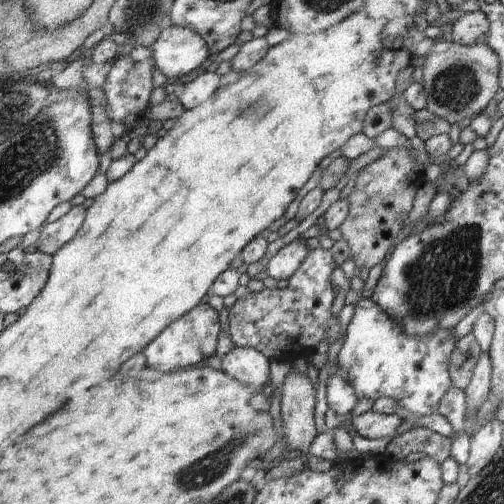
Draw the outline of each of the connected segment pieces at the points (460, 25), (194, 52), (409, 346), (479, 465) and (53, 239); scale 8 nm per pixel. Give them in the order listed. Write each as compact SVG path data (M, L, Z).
M477 10L472 13L464 13L450 26L449 40L461 46L475 46L475 43L483 44L489 34L489 22L485 15Z
M172 23L161 29L151 48L156 66L167 78L181 78L195 72L195 68L210 55L206 41L191 28L181 28Z
M370 298L359 299L354 304L354 311L346 327L342 346L337 354L337 366L347 372L351 388L357 400L365 398L391 398L399 404L399 410L416 416L437 413L437 406L443 394L452 385L447 372L447 364L451 352L455 350L453 328L435 330L425 336L409 336L399 332L399 326L373 302Z
M495 419L483 424L469 437L469 451L465 461L469 478L477 476L477 473L493 458L502 439L502 430L503 423Z
M76 205L61 218L46 223L38 236L35 245L37 250L54 257L63 246L67 246L83 228L87 216L87 208Z

